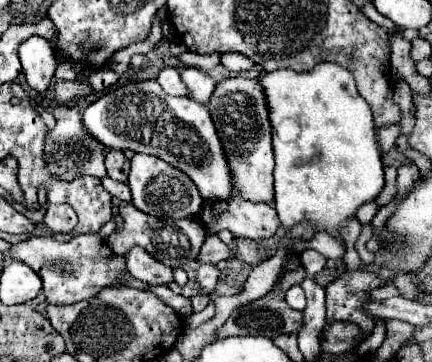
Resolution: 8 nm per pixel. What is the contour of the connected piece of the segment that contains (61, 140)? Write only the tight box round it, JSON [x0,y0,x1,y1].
[41,99,109,181]

